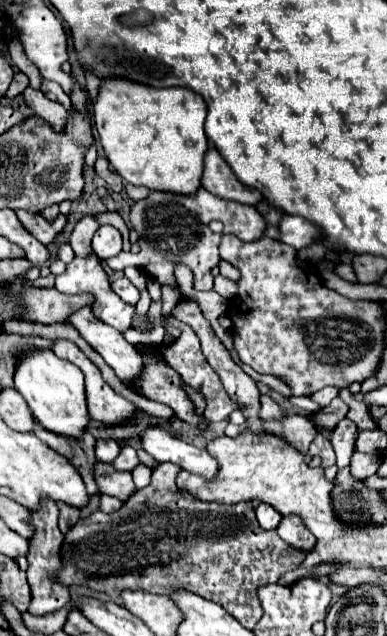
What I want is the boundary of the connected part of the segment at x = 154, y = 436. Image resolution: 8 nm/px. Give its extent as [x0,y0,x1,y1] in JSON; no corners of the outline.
[141,426,219,482]

